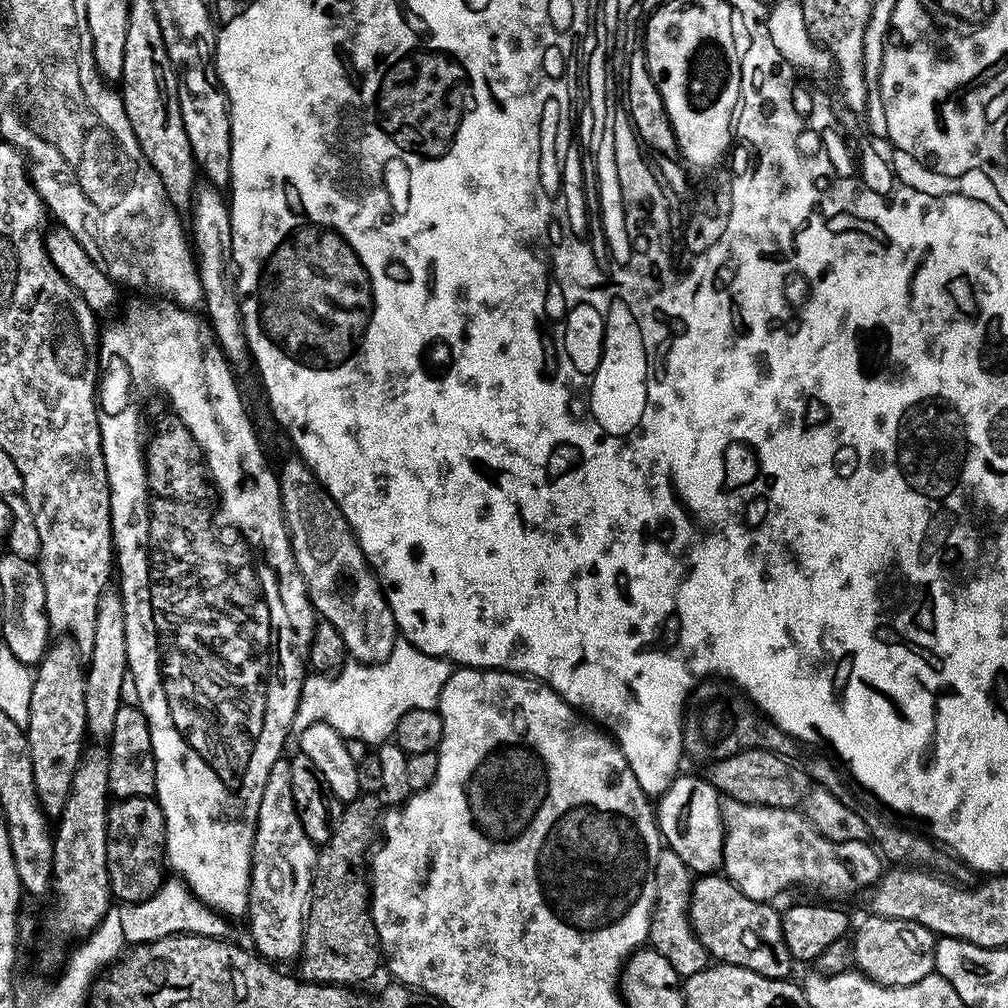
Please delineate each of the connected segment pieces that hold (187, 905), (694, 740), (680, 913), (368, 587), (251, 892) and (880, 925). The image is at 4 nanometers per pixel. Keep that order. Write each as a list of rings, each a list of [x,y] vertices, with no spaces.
[[[172,876],[160,885],[158,891],[141,903],[119,905],[116,910],[121,919],[125,943],[135,946],[148,944],[158,938],[172,935],[193,935],[229,939],[233,934],[231,924],[223,915],[201,903],[191,888],[179,877]]]
[[[704,678],[697,683],[692,689],[685,705],[684,705],[684,751],[690,757],[696,760],[705,760],[711,762],[713,760],[721,760],[722,758],[730,758],[739,752],[745,752],[751,748],[758,750],[766,750],[770,754],[778,754],[785,758],[795,757],[797,741],[791,736],[785,734],[773,720],[761,714],[756,705],[740,691],[739,688],[731,683],[725,682],[720,678]]]
[[[664,846],[658,854],[654,878],[656,901],[650,918],[648,944],[658,954],[662,954],[662,958],[666,958],[670,966],[674,966],[681,978],[698,974],[702,969],[709,967],[710,957],[688,920],[688,898],[692,895],[694,873],[688,869],[686,862],[682,862],[682,858],[678,858],[678,854],[674,854],[672,848]]]
[[[291,458],[278,468],[280,501],[292,543],[292,553],[319,619],[330,622],[342,636],[347,655],[358,664],[381,664],[396,645],[396,619],[372,573],[342,510],[324,491],[303,460]]]
[[[282,758],[278,762],[274,762],[274,766],[270,766],[270,775],[266,778],[266,787],[262,789],[262,802],[258,805],[258,822],[252,843],[252,881],[248,887],[248,911],[246,913],[248,932],[252,935],[251,947],[269,962],[295,961],[299,957],[304,945],[304,922],[308,910],[308,901],[312,894],[312,871],[316,868],[317,851],[317,845],[312,844],[310,838],[306,838],[306,830],[302,830],[302,822],[298,822],[298,814],[294,810],[294,790],[290,790],[290,759]]]
[[[869,915],[851,937],[852,962],[863,974],[870,977],[875,984],[884,988],[910,986],[922,982],[922,978],[933,975],[936,967],[937,935],[926,926],[909,920],[891,920],[885,916]]]

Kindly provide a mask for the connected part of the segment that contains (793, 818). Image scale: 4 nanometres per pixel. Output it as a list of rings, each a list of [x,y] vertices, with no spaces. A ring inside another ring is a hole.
[[[725,799],[721,803],[722,822],[724,823],[724,862],[722,872],[727,879],[742,890],[744,896],[761,902],[775,901],[775,896],[783,888],[801,884],[804,888],[817,888],[828,896],[852,896],[855,892],[871,889],[880,881],[882,857],[871,843],[854,842],[834,843],[812,825],[807,816],[791,808],[771,808],[761,804],[743,804],[737,800]]]

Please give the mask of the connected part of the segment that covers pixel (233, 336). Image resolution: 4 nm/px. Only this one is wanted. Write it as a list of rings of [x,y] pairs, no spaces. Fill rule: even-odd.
[[[215,186],[197,187],[196,195],[192,201],[190,215],[192,215],[192,224],[190,220],[190,240],[194,245],[196,273],[200,275],[200,285],[204,291],[202,308],[203,311],[208,311],[208,316],[206,315],[207,323],[211,327],[217,344],[224,351],[229,361],[247,361],[250,353],[244,327],[242,326],[242,318],[240,317],[240,297],[236,294],[236,269],[232,262],[232,214],[229,201],[226,199],[225,193]]]

